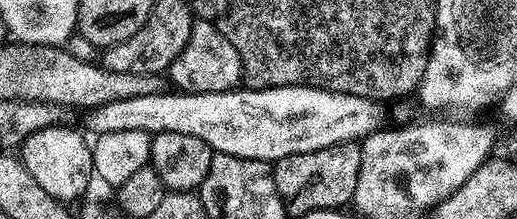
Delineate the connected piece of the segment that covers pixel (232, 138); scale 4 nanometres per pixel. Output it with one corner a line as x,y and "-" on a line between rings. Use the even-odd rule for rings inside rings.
304,84
283,88
256,88
253,90
231,90
229,92
179,92
160,90
156,94
144,94
132,98
120,98
98,108
89,109
90,124
98,136
116,131
136,131
143,134
171,132
192,134
208,142
215,152
232,154
236,158
273,162
288,158
292,154
308,154
312,150
324,150
328,146
343,144
349,140
361,142
377,132
383,125
383,105
376,100
360,98
350,94
329,92
323,88
308,88

